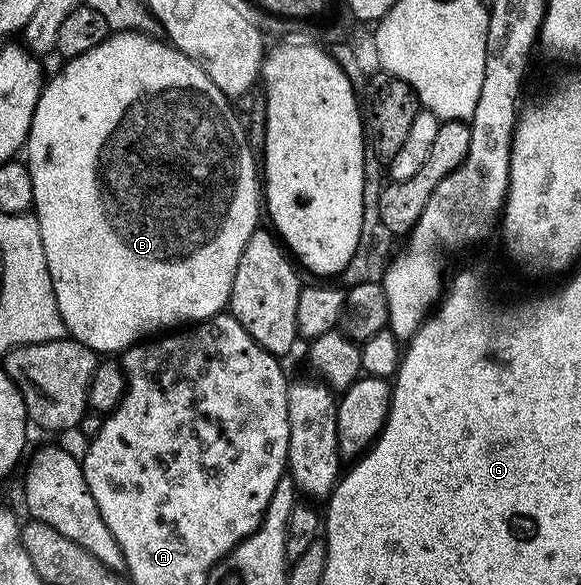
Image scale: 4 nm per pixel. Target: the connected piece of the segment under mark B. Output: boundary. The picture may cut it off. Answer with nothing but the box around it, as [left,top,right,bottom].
[25,30,261,353]

